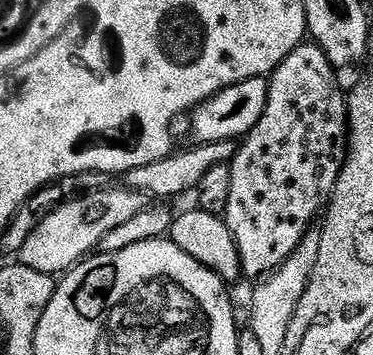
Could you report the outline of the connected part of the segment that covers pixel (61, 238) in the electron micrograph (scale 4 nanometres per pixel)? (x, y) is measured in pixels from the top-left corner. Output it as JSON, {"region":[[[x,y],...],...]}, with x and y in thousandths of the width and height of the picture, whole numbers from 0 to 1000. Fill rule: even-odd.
{"region":[[[324,521],[263,532],[188,561],[145,583],[126,614],[88,648],[78,676],[56,693],[51,735],[62,749],[105,769],[161,777],[204,752],[241,713],[257,710],[271,693],[273,668],[298,656],[298,645],[319,645],[330,623],[351,623],[351,611],[389,592],[391,580],[391,552]]]}

